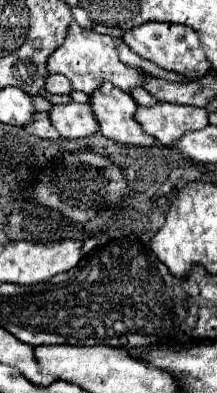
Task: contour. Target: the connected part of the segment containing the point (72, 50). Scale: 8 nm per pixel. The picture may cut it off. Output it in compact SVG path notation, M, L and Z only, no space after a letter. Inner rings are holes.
M73 21L67 29L65 43L47 61L47 69L49 69L49 73L65 75L71 81L75 91L83 91L87 95L91 95L103 83L111 83L129 93L133 87L143 87L145 71L127 67L125 63L121 63L119 53L117 53L117 47L121 43L123 43L121 37L109 37L109 35L95 33L95 31L85 31L85 29L79 29L79 25L75 25L75 21Z

